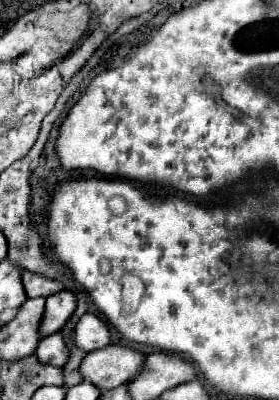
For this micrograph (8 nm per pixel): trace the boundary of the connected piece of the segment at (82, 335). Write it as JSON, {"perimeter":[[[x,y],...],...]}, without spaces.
{"perimeter":[[[85,313],[75,325],[75,347],[89,353],[105,347],[107,343],[111,343],[111,335],[105,321],[93,313]]]}

